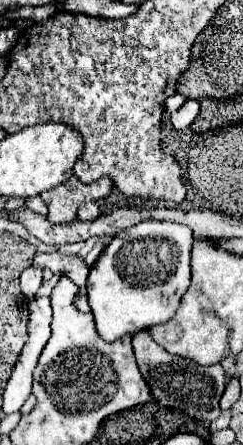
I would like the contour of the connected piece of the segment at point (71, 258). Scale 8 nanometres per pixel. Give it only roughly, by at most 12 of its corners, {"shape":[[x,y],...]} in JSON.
{"shape":[[37,253],[37,267],[49,267],[85,287],[89,265],[79,255]]}

